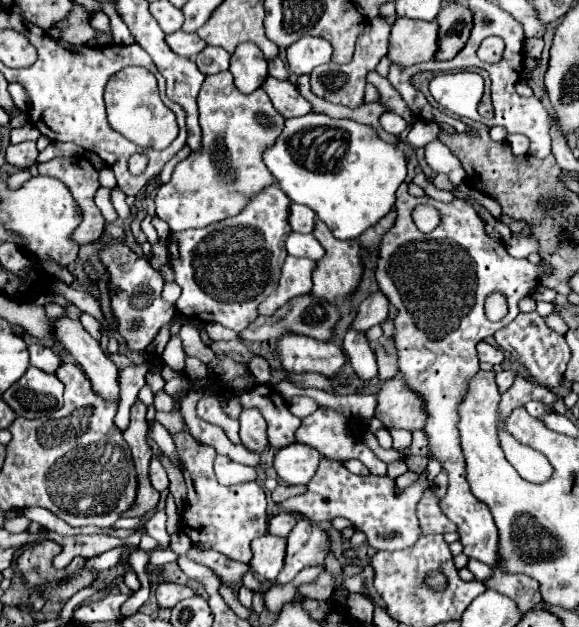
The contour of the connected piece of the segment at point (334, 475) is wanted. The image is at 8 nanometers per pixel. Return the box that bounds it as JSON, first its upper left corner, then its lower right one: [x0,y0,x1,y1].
[280,460,442,550]

